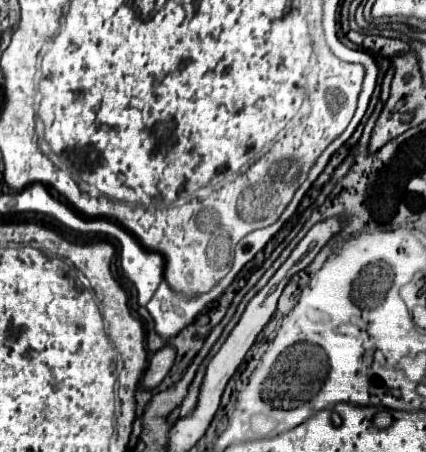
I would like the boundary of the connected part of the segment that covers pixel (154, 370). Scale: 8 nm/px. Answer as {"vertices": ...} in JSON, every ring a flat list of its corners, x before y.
{"vertices":[[162,347,158,353,154,353,148,361,148,369,144,373,142,387,148,391,158,387,162,383,162,379,168,375,168,371,174,363,174,357,176,357,176,351,172,347]]}

